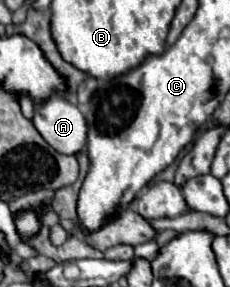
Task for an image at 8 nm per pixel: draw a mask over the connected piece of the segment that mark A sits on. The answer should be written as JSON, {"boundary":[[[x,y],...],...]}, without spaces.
{"boundary":[[[62,94],[48,96],[42,104],[36,104],[32,124],[60,154],[78,154],[86,146],[86,120],[76,104]]]}

